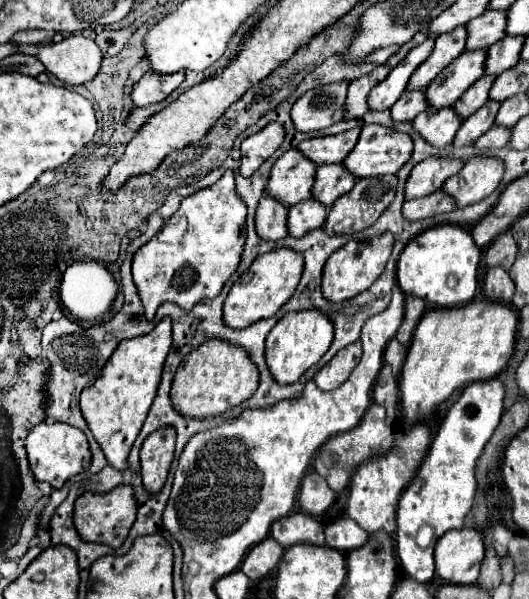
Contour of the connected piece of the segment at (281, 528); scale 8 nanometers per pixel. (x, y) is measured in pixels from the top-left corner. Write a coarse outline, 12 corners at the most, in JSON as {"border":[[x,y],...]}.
{"border":[[306,513],[274,521],[282,547],[324,545],[324,527]]}

